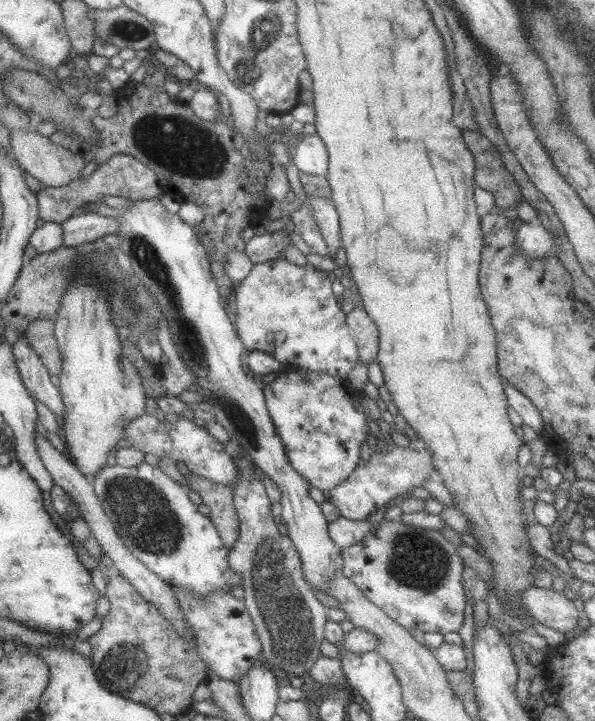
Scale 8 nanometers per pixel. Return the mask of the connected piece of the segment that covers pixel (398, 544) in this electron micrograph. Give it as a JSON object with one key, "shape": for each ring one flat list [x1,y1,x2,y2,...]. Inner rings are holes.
{"shape":[[397,518,383,519,375,531,367,533,361,541,340,550,343,576,355,584,364,598,377,606,399,626,406,629,415,628,421,632,457,632,463,624,464,596,461,574,465,565,457,556,457,551,443,538,441,532,411,527,401,523]]}

